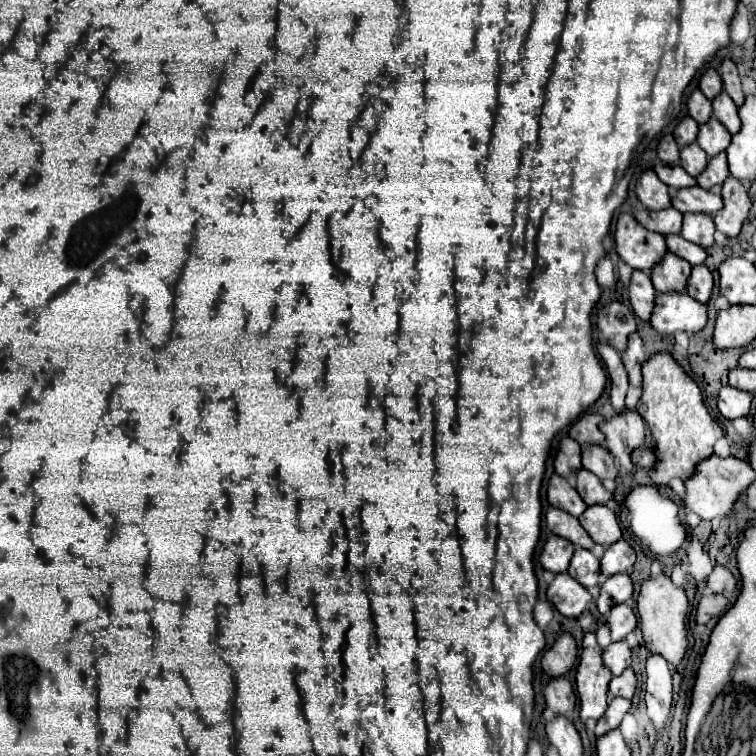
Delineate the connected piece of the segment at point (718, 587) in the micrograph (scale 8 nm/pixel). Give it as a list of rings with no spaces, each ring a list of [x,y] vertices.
[[[714,566],[706,584],[712,592],[720,592],[726,596],[732,596],[736,590],[736,578],[732,576],[732,572],[726,566]]]

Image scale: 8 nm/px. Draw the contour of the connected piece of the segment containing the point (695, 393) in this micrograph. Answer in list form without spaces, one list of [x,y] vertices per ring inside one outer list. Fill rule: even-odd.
[[[668,352],[652,354],[642,366],[642,374],[644,392],[636,410],[646,420],[654,438],[656,464],[650,470],[650,476],[656,486],[668,486],[672,478],[684,482],[688,476],[696,474],[696,466],[702,460],[714,454],[714,444],[724,436],[724,432],[704,406],[702,390],[696,380],[692,380]]]

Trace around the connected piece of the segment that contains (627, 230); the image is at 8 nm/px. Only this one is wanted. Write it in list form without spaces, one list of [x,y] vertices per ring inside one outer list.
[[[620,214],[616,222],[614,240],[620,258],[626,264],[630,264],[634,270],[650,272],[650,268],[660,264],[666,254],[664,236],[648,232],[630,214]]]

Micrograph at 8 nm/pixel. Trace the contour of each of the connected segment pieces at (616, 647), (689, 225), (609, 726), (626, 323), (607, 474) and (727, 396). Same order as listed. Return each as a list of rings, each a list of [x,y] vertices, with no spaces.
[[[612,642],[604,650],[604,664],[612,670],[614,676],[620,676],[632,664],[632,650],[628,642]]]
[[[686,214],[684,216],[684,226],[682,226],[682,236],[688,242],[694,242],[702,248],[710,248],[714,244],[714,220],[708,214]]]
[[[612,698],[608,704],[608,710],[604,712],[604,716],[598,720],[596,724],[596,736],[604,736],[608,730],[614,730],[620,726],[624,714],[630,710],[632,702],[624,700],[624,698]]]
[[[612,302],[598,312],[598,328],[606,344],[610,344],[618,352],[624,352],[628,336],[636,332],[636,320],[632,310],[628,310],[620,302]]]
[[[588,446],[582,450],[582,466],[596,474],[600,480],[604,478],[616,478],[618,468],[614,464],[614,458],[608,448],[604,446]]]
[[[726,386],[718,394],[718,410],[726,420],[734,420],[740,416],[748,416],[752,404],[752,394],[750,392],[740,392],[732,386]]]

